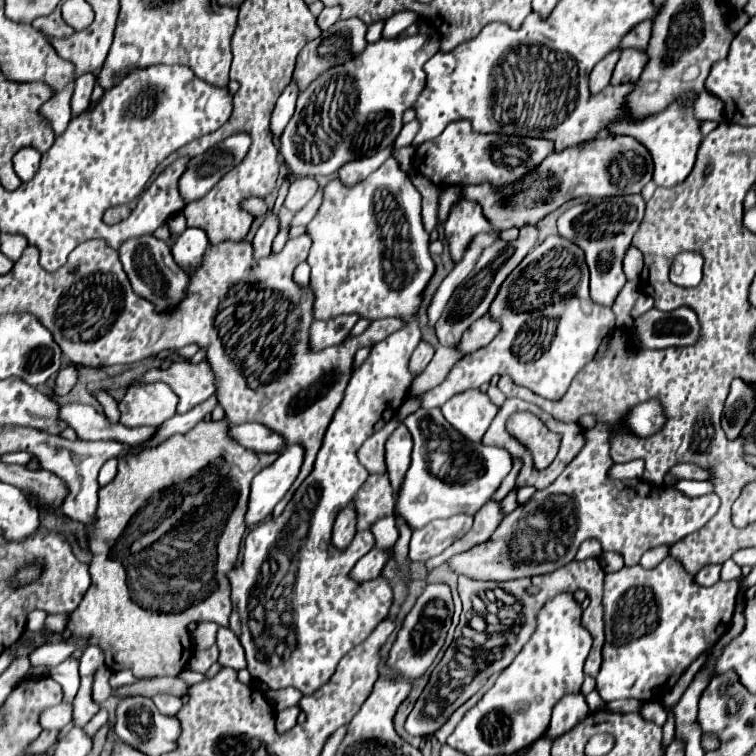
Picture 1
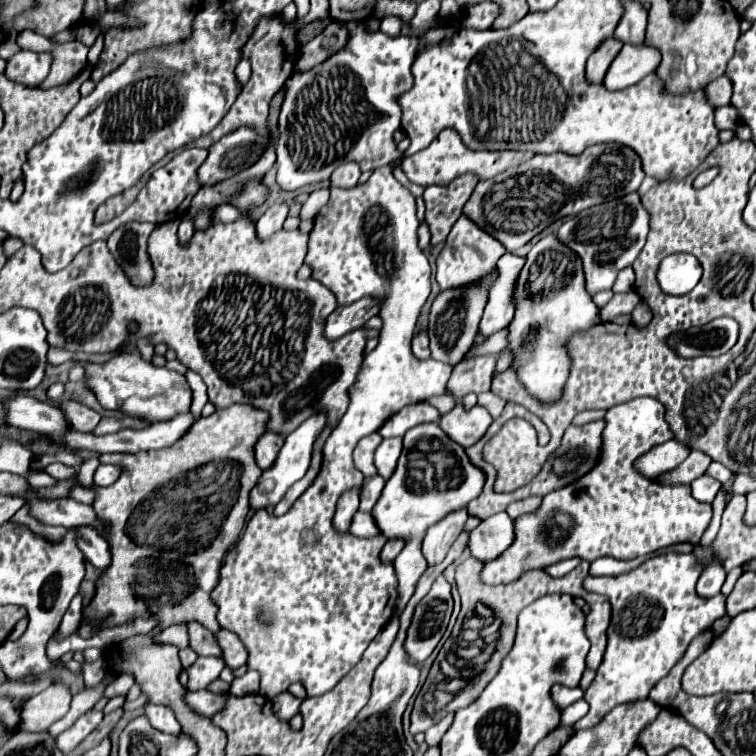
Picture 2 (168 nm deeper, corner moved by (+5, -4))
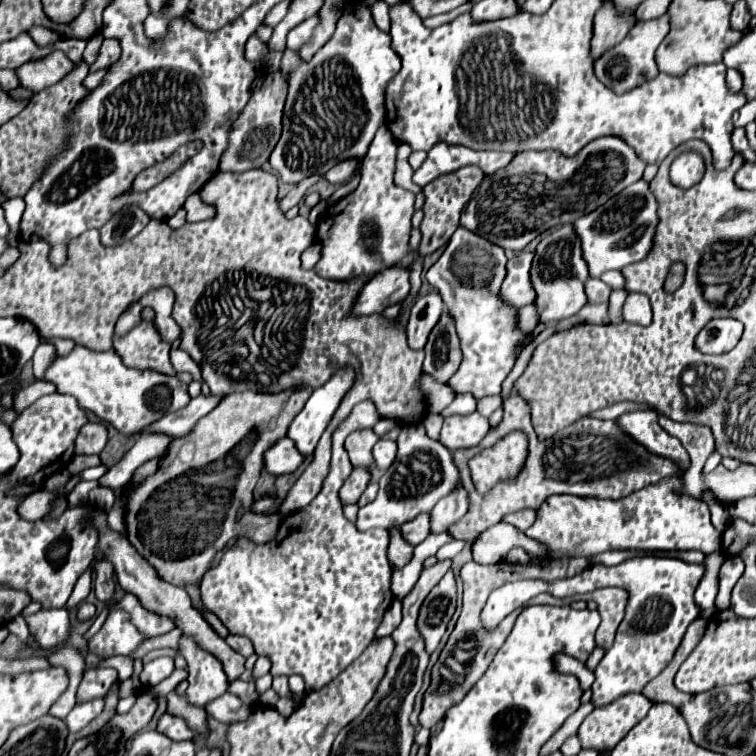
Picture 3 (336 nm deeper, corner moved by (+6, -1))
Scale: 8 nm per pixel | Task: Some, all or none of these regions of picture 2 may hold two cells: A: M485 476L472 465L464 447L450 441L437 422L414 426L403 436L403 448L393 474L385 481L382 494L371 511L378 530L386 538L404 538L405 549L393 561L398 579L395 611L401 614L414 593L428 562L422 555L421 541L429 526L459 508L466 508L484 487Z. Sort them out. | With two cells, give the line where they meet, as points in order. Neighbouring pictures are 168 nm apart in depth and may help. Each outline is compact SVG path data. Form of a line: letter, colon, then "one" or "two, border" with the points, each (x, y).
A: one

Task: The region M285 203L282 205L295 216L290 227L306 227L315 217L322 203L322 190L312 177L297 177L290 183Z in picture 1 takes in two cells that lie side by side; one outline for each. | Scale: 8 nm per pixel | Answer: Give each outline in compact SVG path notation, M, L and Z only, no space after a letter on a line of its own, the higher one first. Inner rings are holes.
M297 177L290 183L285 203L282 205L293 214L302 210L311 197L319 190L317 180L312 177Z
M319 189L313 197L311 197L311 200L307 202L307 205L302 208L302 210L299 210L299 212L295 213L295 216L293 216L293 220L291 220L290 227L306 227L309 225L315 217L315 213L317 213L318 208L321 207L322 203L322 190Z

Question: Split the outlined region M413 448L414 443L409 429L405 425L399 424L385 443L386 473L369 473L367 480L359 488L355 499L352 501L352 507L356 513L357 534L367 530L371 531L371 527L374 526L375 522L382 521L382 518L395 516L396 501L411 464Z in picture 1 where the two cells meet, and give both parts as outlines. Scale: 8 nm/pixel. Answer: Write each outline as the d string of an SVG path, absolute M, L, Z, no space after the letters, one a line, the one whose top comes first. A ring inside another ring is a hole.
M399 424L395 428L395 431L393 431L385 443L386 473L390 478L396 501L411 464L413 448L414 443L411 433L409 433L409 429L403 424Z
M369 473L359 488L352 507L356 513L356 533L362 533L382 518L395 516L396 500L387 473Z

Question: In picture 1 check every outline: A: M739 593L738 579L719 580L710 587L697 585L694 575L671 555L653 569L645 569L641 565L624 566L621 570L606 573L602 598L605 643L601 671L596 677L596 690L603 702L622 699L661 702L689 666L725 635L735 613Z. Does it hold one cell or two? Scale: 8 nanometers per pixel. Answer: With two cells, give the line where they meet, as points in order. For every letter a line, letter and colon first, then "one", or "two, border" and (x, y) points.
A: one

